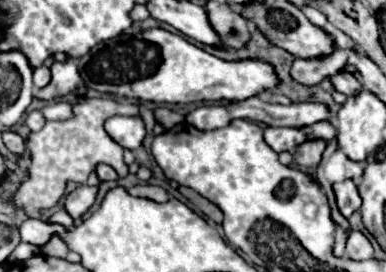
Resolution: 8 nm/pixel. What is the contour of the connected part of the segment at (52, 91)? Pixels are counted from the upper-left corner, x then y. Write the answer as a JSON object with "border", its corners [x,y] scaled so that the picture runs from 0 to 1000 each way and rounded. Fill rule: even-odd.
{"border":[[[189,221],[137,228],[132,235],[132,301],[122,316],[101,324],[91,360],[132,375],[142,360],[158,360],[158,353],[174,353],[179,338],[189,338],[205,316],[205,301],[210,301],[210,279],[205,279],[205,257]]]}

